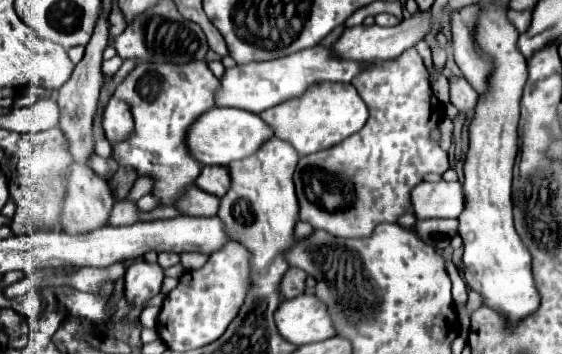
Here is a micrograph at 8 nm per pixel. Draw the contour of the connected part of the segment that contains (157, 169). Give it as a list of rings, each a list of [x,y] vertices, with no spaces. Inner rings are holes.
[[[144,62],[138,64],[114,92],[130,104],[134,130],[122,146],[112,146],[112,156],[118,158],[120,166],[136,170],[136,178],[148,176],[154,180],[152,194],[158,198],[158,206],[176,206],[186,194],[186,188],[200,176],[202,164],[190,154],[186,136],[190,126],[216,106],[218,90],[220,80],[208,70],[206,62],[190,62],[188,66]]]

